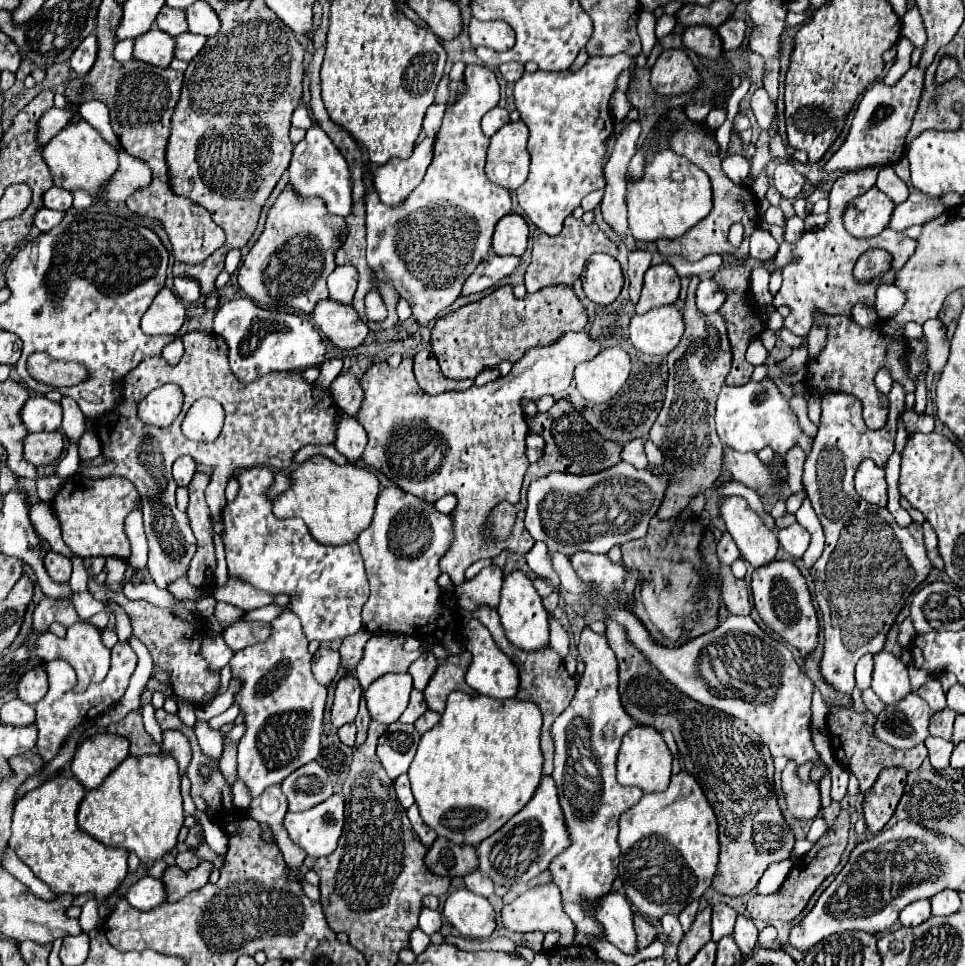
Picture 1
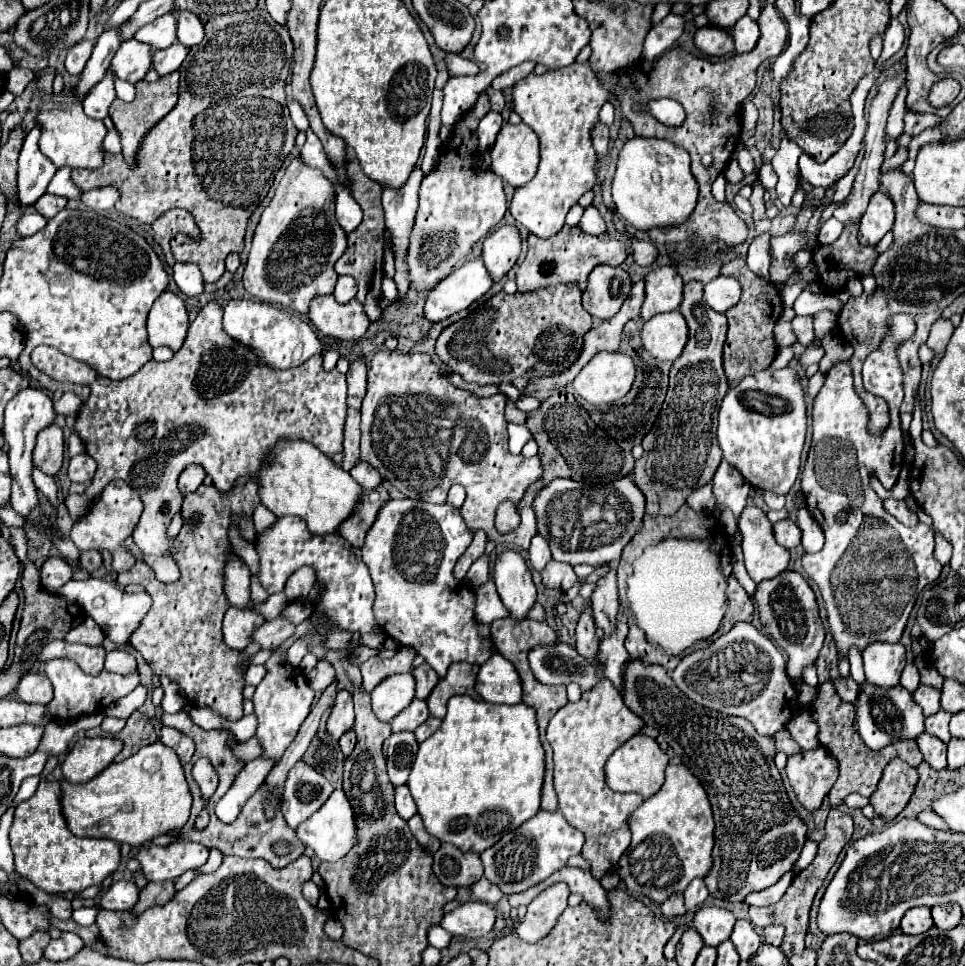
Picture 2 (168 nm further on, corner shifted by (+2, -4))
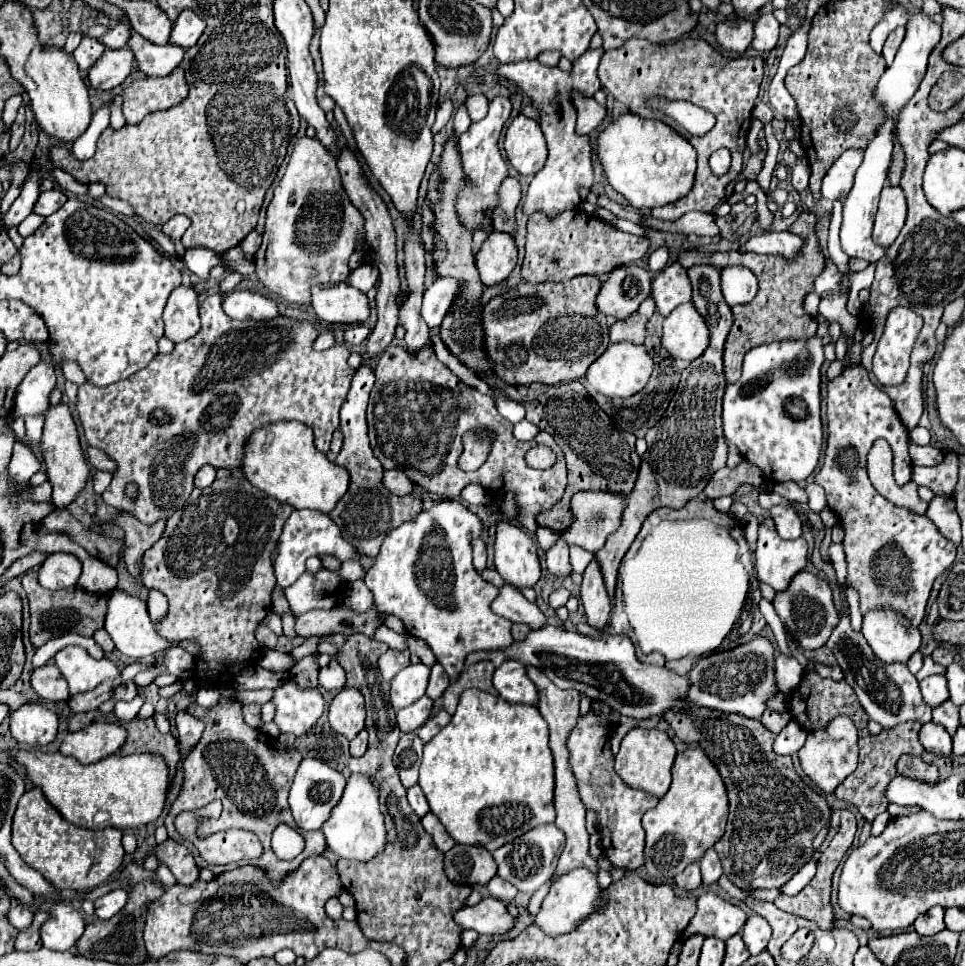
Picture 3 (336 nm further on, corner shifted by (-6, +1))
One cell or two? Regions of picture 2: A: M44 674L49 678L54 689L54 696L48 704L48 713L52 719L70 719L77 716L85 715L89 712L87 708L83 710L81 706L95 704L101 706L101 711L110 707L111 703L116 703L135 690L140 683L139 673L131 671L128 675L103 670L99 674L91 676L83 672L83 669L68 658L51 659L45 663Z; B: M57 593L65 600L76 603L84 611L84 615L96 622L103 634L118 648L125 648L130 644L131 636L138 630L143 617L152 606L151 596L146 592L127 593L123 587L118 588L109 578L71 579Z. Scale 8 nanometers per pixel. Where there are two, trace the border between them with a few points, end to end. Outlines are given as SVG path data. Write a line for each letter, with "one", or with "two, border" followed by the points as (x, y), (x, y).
A: one
B: one

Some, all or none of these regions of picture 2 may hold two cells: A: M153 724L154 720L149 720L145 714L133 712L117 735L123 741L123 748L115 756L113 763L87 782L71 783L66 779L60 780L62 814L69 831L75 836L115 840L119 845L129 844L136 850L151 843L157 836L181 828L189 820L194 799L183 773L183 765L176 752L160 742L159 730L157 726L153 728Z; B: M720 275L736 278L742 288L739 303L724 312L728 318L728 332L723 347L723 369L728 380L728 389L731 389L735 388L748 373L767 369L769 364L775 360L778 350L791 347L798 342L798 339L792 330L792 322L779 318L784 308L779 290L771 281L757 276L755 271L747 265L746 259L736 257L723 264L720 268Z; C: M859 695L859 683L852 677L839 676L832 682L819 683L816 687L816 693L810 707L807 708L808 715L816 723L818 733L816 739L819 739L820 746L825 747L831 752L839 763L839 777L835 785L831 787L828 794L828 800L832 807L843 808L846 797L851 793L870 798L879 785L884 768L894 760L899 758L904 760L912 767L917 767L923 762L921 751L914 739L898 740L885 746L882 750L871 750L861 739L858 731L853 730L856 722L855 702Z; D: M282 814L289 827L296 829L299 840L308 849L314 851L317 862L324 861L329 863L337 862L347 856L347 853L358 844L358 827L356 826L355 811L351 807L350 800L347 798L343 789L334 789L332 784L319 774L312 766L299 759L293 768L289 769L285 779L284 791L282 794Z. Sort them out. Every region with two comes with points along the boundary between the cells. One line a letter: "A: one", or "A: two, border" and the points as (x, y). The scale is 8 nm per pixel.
A: two, border (158, 738), (144, 745), (130, 756), (118, 762), (114, 761)
B: two, border (779, 318), (772, 328), (772, 337), (778, 349)
C: two, border (832, 682), (836, 693), (853, 705)
D: two, border (334, 789), (318, 810), (305, 819), (296, 829)

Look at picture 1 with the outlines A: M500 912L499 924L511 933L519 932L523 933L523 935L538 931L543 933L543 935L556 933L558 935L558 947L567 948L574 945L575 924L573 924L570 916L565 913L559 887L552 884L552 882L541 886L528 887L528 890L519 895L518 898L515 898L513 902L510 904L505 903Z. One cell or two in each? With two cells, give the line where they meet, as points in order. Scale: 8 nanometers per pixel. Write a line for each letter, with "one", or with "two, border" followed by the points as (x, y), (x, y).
A: one

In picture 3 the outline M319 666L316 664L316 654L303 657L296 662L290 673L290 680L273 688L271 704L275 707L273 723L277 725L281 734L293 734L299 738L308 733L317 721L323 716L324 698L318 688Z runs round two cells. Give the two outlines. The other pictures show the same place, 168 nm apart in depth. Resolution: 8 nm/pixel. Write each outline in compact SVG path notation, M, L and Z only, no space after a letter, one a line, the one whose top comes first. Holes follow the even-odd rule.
M316 654L303 657L296 662L290 673L290 681L296 682L301 687L318 688L319 666L316 664Z
M286 681L273 688L271 704L275 707L273 723L281 734L299 738L308 733L323 716L324 698L320 688L301 687Z

